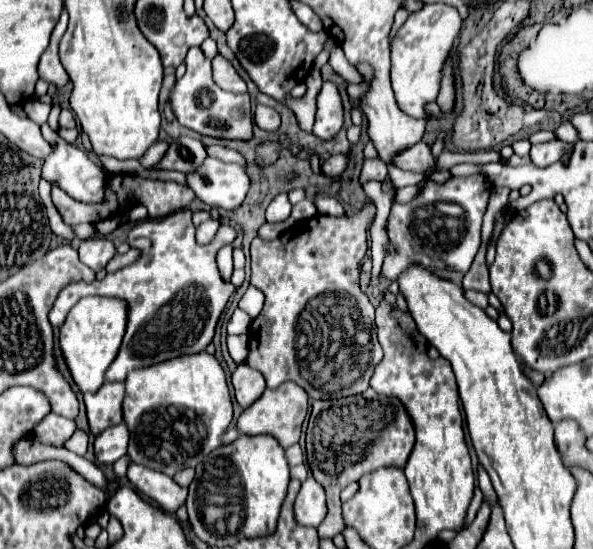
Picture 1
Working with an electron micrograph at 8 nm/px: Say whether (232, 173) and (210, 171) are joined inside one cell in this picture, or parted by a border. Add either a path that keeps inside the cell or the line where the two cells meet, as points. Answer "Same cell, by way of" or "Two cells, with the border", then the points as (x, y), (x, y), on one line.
Same cell, by way of (220, 176)

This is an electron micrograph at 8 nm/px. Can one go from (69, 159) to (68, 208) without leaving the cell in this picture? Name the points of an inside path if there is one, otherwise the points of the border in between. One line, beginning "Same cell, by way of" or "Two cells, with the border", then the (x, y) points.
Two cells, with the border (52, 184), (57, 183), (58, 187), (61, 187), (62, 190), (65, 191), (71, 198), (74, 198), (79, 202), (89, 204), (103, 204)

